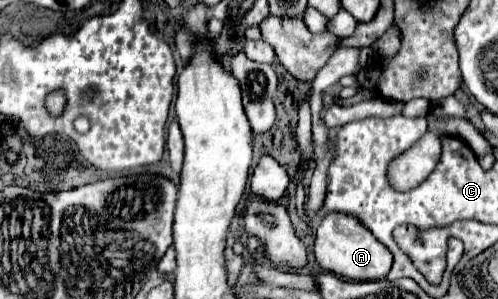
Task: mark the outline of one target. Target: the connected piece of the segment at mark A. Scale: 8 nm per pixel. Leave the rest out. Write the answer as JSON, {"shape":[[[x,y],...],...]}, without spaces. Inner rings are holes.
{"shape":[[[328,214],[326,220],[322,220],[320,226],[316,228],[316,240],[314,240],[316,260],[326,272],[332,272],[342,278],[382,280],[390,272],[392,254],[370,232],[364,232],[364,228],[358,228],[358,226],[362,224],[358,224],[358,220],[352,216]]]}

